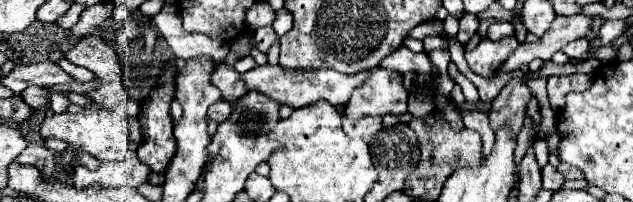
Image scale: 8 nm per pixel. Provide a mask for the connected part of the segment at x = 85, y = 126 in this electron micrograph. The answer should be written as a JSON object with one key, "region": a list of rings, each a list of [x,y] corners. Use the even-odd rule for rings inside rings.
{"region":[[[88,36],[88,38],[82,38],[80,42],[76,42],[66,52],[66,60],[94,72],[94,78],[98,80],[98,88],[84,94],[86,98],[90,98],[94,102],[90,106],[86,106],[82,114],[54,114],[52,118],[46,118],[40,126],[42,140],[60,138],[60,140],[68,142],[74,150],[84,150],[84,152],[92,154],[98,162],[124,160],[135,151],[128,148],[130,133],[126,103],[129,97],[128,92],[122,86],[122,70],[120,70],[120,62],[118,62],[114,48],[108,46],[100,36]],[[96,122],[100,122],[100,124],[96,124]]]}

